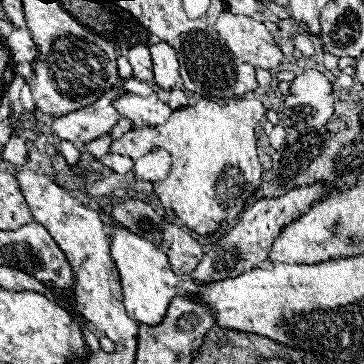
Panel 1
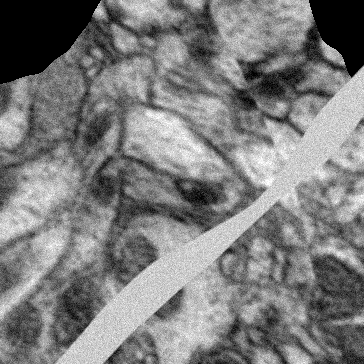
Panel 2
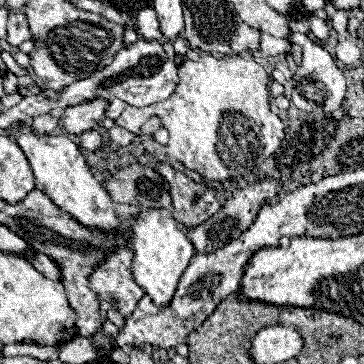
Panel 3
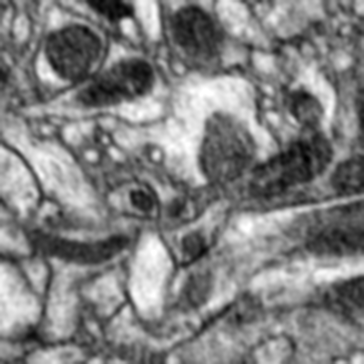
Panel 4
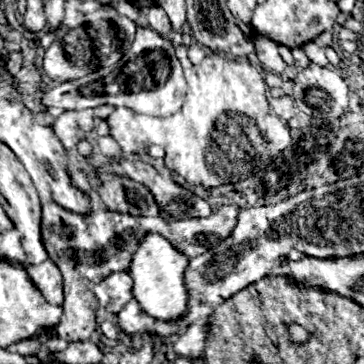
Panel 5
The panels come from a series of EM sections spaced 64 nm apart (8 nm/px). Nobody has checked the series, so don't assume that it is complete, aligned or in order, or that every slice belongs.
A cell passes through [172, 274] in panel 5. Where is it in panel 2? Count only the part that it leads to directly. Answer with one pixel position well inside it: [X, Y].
[154, 139]

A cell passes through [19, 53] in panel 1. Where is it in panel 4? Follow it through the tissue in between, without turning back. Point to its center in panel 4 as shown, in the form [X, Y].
[22, 31]

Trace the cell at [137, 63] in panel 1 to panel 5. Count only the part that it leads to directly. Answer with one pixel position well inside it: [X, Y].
[158, 20]

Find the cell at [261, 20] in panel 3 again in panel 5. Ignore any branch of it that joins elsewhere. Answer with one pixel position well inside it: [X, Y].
[241, 2]

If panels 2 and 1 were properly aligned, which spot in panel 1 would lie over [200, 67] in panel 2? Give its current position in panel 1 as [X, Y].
[81, 349]

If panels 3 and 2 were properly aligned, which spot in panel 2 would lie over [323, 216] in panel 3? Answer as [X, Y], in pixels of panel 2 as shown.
[19, 257]

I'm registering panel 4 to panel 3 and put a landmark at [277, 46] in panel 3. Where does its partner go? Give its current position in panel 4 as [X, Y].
[269, 60]

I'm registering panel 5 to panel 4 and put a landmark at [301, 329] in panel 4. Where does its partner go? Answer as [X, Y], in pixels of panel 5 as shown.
[321, 322]

